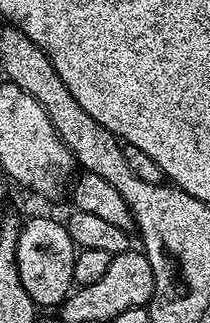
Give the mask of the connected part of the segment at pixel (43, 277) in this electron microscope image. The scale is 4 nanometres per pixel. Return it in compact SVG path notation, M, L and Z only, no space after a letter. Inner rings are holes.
M33 217L20 226L17 235L17 266L19 279L23 279L23 287L27 295L31 295L34 306L60 306L61 302L73 292L75 282L75 259L77 249L71 235L64 224L53 217Z

